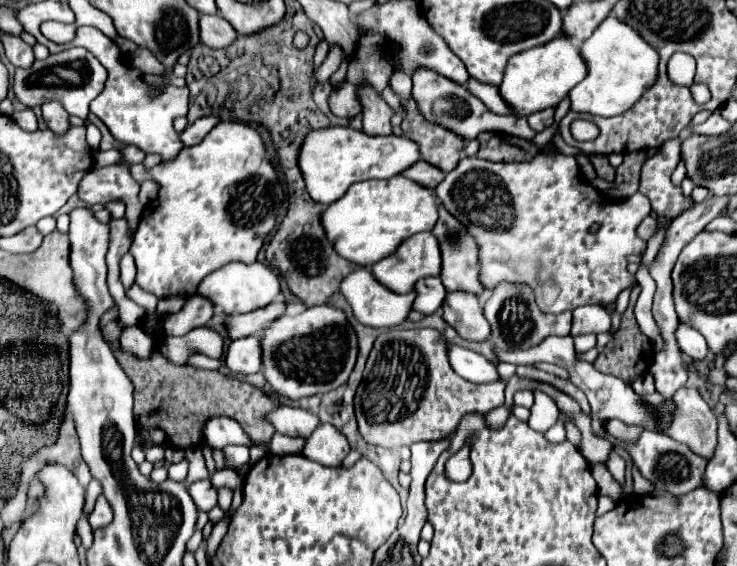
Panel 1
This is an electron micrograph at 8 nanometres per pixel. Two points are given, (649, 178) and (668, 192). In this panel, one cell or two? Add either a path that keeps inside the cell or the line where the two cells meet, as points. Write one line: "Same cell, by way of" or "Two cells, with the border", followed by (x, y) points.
Same cell, by way of (659, 184)

